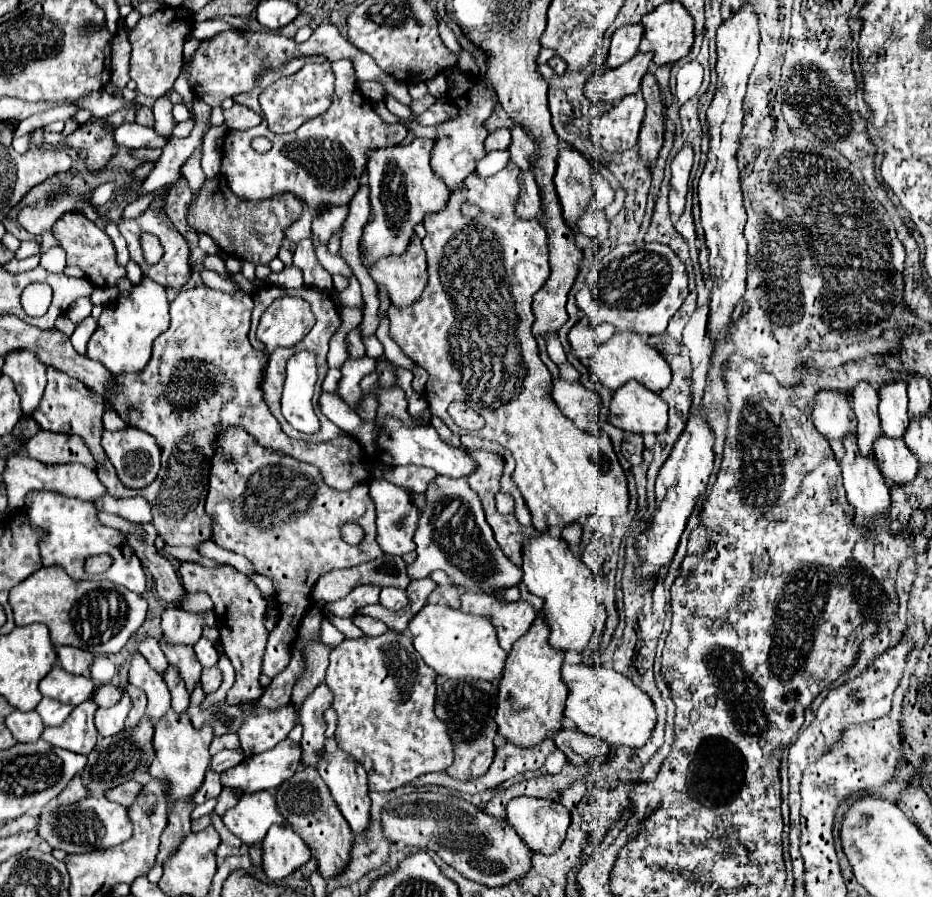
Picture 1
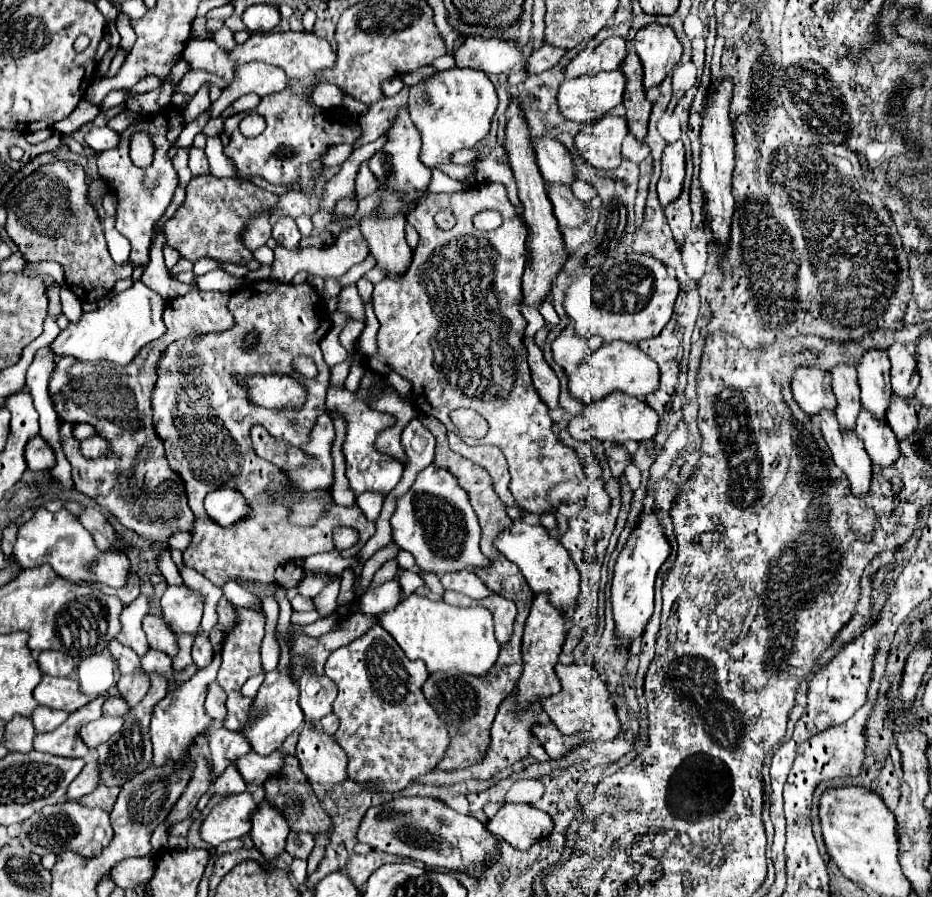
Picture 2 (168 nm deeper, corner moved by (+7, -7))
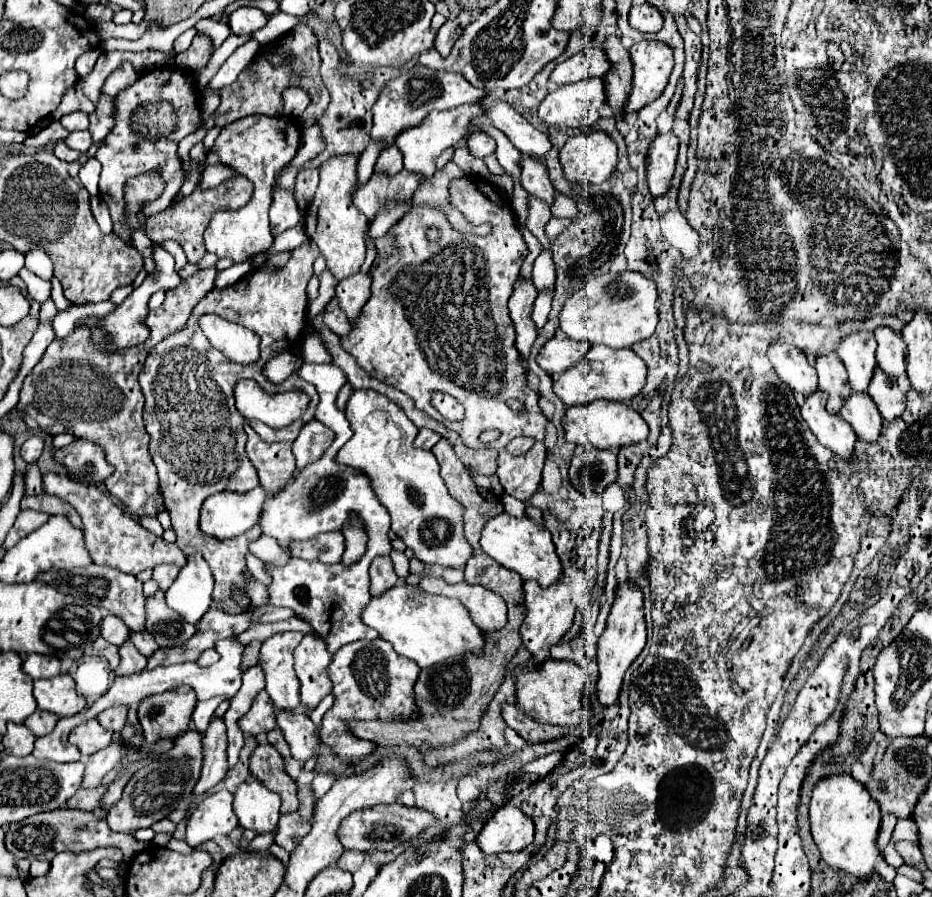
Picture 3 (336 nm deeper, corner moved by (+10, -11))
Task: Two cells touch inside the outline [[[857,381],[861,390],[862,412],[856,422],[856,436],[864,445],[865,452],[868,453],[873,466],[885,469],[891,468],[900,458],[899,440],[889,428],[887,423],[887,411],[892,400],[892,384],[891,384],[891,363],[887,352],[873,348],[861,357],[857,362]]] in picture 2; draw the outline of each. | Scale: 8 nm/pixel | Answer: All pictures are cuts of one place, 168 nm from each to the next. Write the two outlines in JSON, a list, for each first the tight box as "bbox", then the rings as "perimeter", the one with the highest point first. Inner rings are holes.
[{"bbox":[856,348,893,424],"perimeter":[[[875,348],[867,351],[856,368],[863,409],[868,410],[876,421],[885,424],[893,395],[887,352]]]},{"bbox":[855,409,899,469],"perimeter":[[[862,409],[857,418],[855,432],[873,466],[880,469],[891,468],[891,465],[899,461],[899,440],[887,422],[881,424],[872,417],[871,413],[868,413],[868,410]]]}]

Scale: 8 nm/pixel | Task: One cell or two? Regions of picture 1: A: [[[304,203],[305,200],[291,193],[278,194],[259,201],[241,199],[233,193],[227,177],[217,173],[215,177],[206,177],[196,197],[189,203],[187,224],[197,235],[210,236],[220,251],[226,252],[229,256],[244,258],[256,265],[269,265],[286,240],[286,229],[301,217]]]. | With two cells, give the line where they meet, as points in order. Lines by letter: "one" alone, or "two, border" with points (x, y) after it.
A: one

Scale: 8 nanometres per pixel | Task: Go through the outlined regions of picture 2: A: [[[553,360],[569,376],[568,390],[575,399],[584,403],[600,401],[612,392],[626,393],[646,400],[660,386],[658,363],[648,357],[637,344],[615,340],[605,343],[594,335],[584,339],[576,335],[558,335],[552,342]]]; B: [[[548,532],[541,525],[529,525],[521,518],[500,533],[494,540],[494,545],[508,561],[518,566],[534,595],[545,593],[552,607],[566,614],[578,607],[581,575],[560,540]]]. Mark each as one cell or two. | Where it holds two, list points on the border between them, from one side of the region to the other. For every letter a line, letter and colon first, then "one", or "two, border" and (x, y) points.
A: two, border (604, 342), (591, 352), (569, 376)
B: one

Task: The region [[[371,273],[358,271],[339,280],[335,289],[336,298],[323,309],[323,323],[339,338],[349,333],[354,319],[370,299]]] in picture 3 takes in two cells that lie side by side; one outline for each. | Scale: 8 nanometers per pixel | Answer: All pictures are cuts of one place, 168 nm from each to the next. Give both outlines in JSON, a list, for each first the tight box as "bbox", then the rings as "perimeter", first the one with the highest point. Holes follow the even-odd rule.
[{"bbox":[335,271,372,323],"perimeter":[[[358,271],[339,280],[335,289],[336,298],[350,323],[354,322],[361,313],[361,308],[369,301],[371,285],[372,276],[367,271]]]},{"bbox":[322,298,352,338],"perimeter":[[[337,298],[331,299],[331,301],[327,303],[322,315],[323,323],[325,323],[333,333],[337,334],[339,338],[349,333],[352,323],[350,323],[350,320],[347,318],[345,311],[341,309]]]}]

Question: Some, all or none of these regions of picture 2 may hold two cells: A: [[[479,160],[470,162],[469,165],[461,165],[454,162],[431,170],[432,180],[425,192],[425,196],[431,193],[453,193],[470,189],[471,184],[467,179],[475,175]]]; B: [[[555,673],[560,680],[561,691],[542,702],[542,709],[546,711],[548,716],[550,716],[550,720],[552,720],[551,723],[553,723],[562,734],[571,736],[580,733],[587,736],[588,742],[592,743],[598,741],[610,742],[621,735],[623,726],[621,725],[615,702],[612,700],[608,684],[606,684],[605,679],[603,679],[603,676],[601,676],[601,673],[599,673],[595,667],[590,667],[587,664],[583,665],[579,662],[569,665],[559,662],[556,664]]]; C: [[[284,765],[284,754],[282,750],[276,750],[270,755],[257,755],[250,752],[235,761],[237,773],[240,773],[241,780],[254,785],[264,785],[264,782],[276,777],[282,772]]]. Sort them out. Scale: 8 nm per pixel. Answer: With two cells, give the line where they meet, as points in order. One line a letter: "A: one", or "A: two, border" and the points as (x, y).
A: two, border (441, 167), (442, 171), (453, 178), (466, 180)
B: one
C: one

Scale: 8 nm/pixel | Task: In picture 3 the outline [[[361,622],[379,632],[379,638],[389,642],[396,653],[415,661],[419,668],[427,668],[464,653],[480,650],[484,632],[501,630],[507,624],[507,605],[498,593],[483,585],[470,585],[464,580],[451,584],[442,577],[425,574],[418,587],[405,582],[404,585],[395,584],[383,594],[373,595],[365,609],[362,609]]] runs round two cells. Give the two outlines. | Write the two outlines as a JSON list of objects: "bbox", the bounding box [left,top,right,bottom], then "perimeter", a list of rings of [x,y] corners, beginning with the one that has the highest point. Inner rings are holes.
[{"bbox":[418,574,507,633],"perimeter":[[[425,574],[419,581],[418,587],[427,593],[444,595],[459,600],[465,606],[466,612],[469,613],[470,620],[473,620],[473,624],[477,625],[482,633],[501,630],[507,624],[507,605],[505,601],[498,593],[486,589],[483,585],[470,585],[464,580],[451,584],[442,577],[430,577]]]},{"bbox":[361,585,483,668],"perimeter":[[[397,585],[370,598],[361,613],[362,624],[379,632],[399,655],[415,661],[419,668],[441,664],[482,648],[483,633],[470,620],[463,604],[451,597],[427,593],[417,585]]]}]

